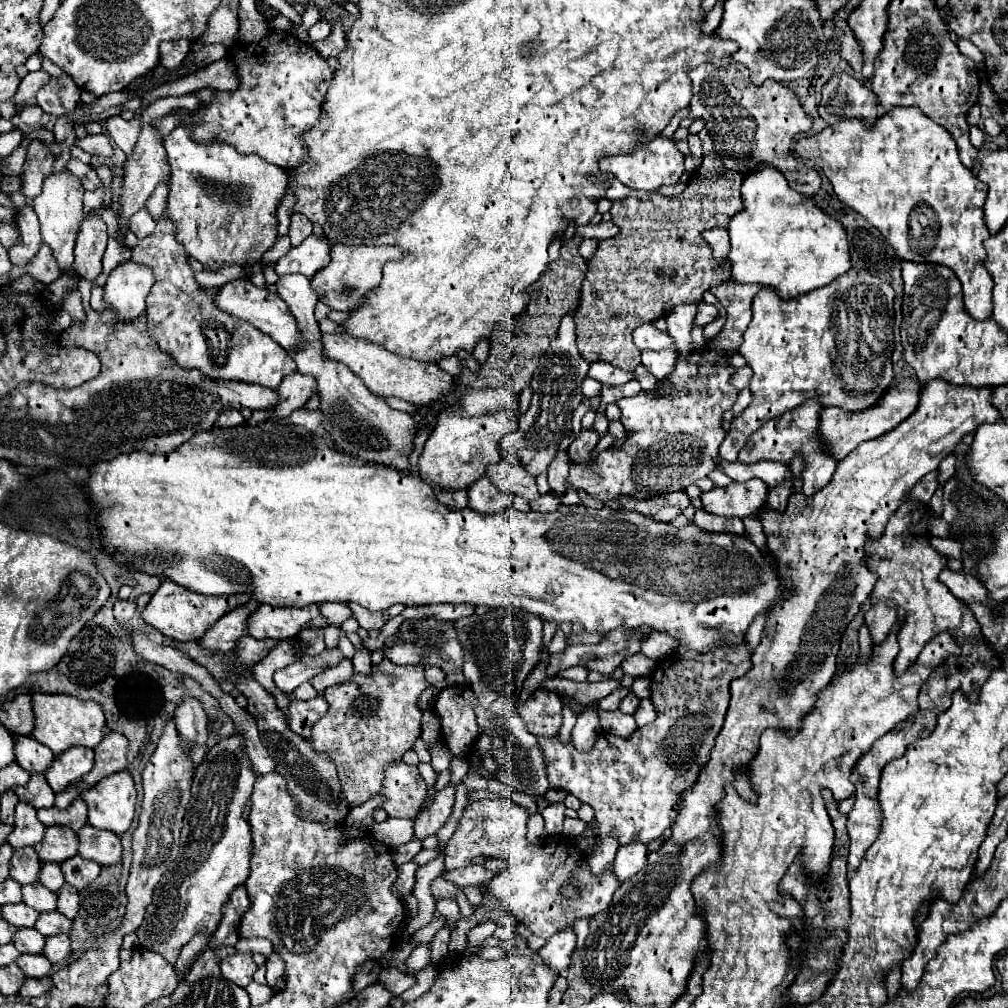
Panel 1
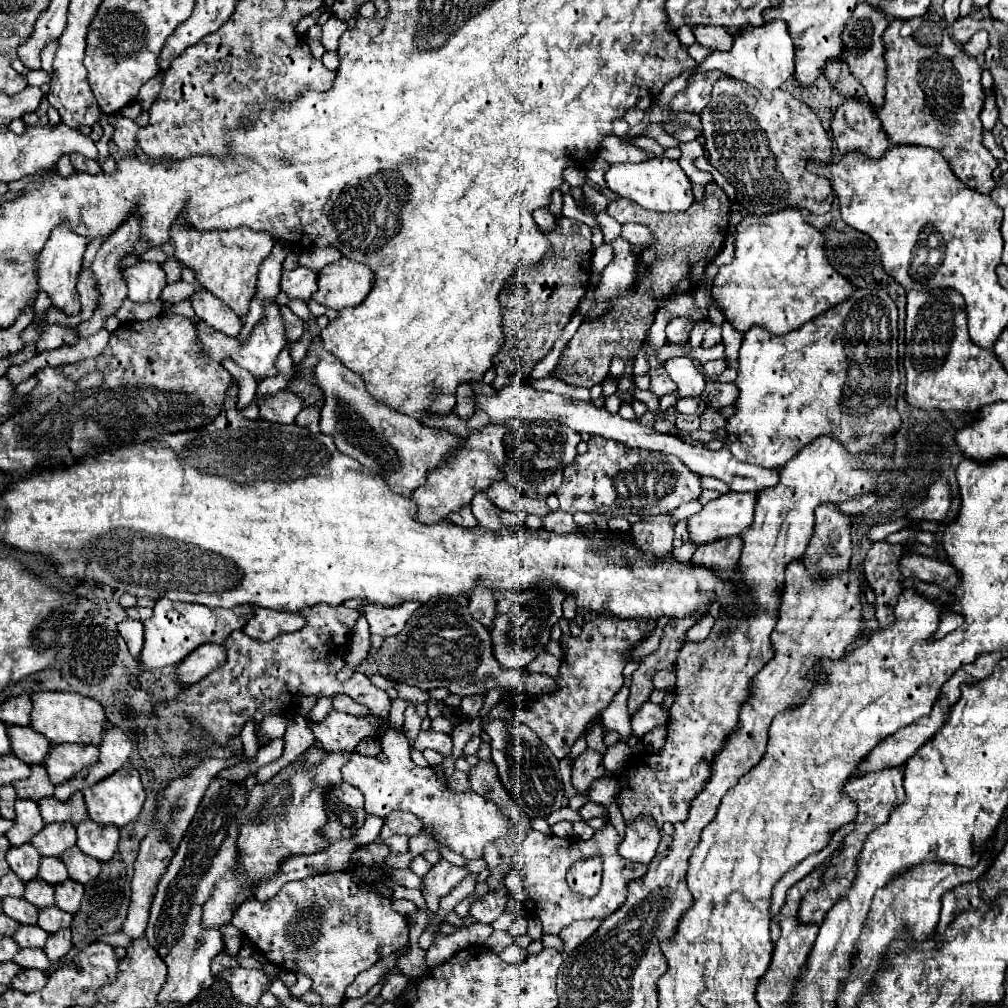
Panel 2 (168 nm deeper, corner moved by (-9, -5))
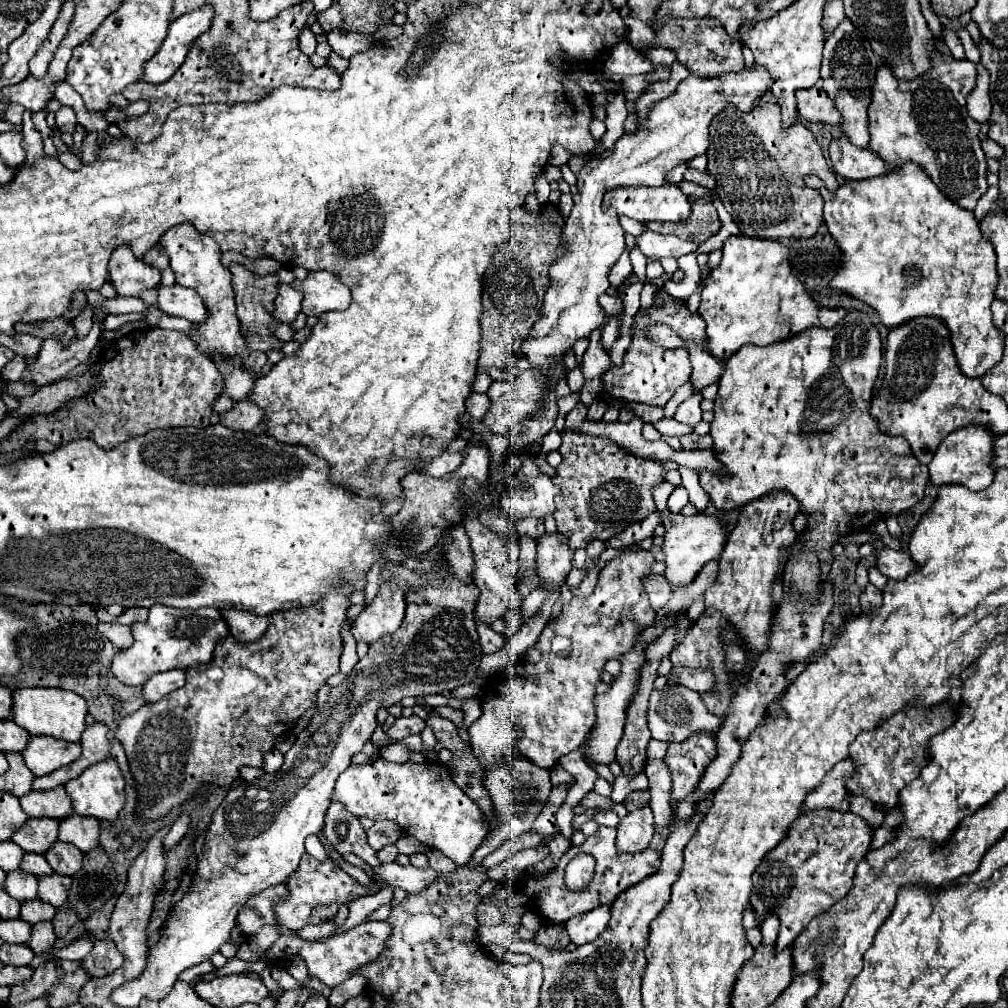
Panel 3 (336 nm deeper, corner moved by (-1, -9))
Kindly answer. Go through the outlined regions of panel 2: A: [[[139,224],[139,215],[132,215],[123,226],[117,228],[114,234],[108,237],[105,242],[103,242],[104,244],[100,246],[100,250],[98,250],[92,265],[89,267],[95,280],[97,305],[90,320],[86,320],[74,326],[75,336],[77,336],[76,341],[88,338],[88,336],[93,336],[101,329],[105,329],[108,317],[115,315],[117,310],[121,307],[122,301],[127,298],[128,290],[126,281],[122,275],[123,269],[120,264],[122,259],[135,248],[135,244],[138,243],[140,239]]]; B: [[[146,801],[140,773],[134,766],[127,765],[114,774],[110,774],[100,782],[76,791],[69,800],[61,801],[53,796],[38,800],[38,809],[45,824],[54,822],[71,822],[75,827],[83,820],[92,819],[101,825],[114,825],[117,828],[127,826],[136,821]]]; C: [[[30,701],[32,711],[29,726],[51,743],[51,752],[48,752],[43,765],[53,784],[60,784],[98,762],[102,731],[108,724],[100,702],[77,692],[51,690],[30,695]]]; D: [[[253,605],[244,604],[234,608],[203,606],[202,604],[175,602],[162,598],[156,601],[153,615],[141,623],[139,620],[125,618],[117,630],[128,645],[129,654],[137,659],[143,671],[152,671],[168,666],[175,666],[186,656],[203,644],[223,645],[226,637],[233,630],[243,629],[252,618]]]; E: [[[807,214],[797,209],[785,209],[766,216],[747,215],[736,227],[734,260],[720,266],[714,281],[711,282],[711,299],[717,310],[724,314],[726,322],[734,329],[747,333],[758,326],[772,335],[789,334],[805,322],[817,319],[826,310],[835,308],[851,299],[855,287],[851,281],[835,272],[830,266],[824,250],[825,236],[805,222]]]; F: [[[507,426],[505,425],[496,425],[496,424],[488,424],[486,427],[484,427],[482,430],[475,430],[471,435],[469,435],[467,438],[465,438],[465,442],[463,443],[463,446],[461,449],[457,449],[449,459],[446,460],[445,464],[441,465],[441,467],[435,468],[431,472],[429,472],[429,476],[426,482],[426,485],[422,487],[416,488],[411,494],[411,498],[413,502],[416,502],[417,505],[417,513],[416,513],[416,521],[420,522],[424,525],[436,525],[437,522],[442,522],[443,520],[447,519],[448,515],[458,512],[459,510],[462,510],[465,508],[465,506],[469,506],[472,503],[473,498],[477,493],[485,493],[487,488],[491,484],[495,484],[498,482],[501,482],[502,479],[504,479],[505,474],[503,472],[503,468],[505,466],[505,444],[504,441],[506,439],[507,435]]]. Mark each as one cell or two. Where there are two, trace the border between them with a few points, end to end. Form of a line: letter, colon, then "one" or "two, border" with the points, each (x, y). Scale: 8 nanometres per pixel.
A: one
B: two, border (82, 791), (85, 805), (89, 818)
C: two, border (51, 743), (75, 742), (98, 746)
D: two, border (143, 623), (143, 643), (138, 659)
E: one
F: one

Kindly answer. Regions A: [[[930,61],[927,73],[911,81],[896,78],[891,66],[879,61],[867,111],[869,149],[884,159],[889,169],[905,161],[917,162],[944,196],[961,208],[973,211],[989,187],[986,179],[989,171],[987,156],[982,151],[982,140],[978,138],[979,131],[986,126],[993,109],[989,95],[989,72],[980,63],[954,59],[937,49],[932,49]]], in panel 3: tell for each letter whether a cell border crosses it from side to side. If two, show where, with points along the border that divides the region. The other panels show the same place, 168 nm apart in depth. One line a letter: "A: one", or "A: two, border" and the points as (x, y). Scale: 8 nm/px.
A: two, border (977, 64), (975, 86), (967, 94), (965, 107), (966, 112), (982, 127)

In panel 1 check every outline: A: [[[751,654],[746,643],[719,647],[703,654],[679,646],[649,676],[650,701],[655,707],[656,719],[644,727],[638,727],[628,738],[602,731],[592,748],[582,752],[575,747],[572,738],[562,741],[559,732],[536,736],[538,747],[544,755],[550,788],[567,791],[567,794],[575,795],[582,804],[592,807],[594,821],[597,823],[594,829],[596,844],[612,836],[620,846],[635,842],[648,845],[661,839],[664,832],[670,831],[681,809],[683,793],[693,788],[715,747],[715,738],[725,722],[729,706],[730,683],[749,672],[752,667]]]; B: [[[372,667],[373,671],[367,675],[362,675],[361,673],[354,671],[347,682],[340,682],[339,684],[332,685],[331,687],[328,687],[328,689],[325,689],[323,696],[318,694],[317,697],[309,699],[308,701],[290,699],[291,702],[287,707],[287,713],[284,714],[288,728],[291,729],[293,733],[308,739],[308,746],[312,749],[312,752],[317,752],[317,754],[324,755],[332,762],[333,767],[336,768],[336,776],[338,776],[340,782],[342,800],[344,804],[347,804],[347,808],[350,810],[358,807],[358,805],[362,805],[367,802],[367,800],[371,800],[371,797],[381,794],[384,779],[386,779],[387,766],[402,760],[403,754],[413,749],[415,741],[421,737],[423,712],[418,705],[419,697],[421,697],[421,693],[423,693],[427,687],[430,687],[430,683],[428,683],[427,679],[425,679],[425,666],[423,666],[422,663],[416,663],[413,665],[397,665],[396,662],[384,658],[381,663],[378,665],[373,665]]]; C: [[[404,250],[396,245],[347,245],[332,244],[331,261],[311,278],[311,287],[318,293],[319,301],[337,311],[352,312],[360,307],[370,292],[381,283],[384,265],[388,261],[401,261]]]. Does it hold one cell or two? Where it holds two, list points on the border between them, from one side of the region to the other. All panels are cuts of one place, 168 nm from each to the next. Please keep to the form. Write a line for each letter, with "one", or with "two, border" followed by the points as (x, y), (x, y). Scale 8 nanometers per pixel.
A: one
B: two, border (322, 696), (327, 704), (327, 709), (311, 726), (308, 738)
C: one

